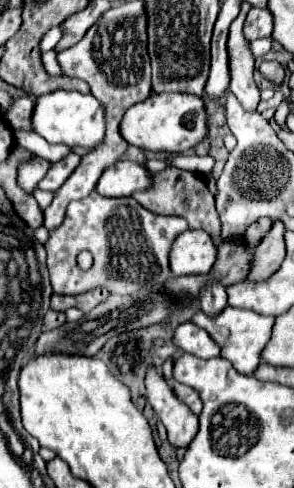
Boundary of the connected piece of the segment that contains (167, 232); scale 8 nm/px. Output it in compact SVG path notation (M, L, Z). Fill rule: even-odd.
M99 192L91 196L71 202L65 214L65 220L55 230L49 230L49 240L45 242L47 250L47 268L51 276L51 286L55 294L83 294L99 286L99 282L165 282L171 276L169 270L169 248L177 234L185 232L187 220L179 216L159 216L143 206L139 206L133 198L105 198ZM89 250L93 254L93 266L83 272L77 266L77 254Z

